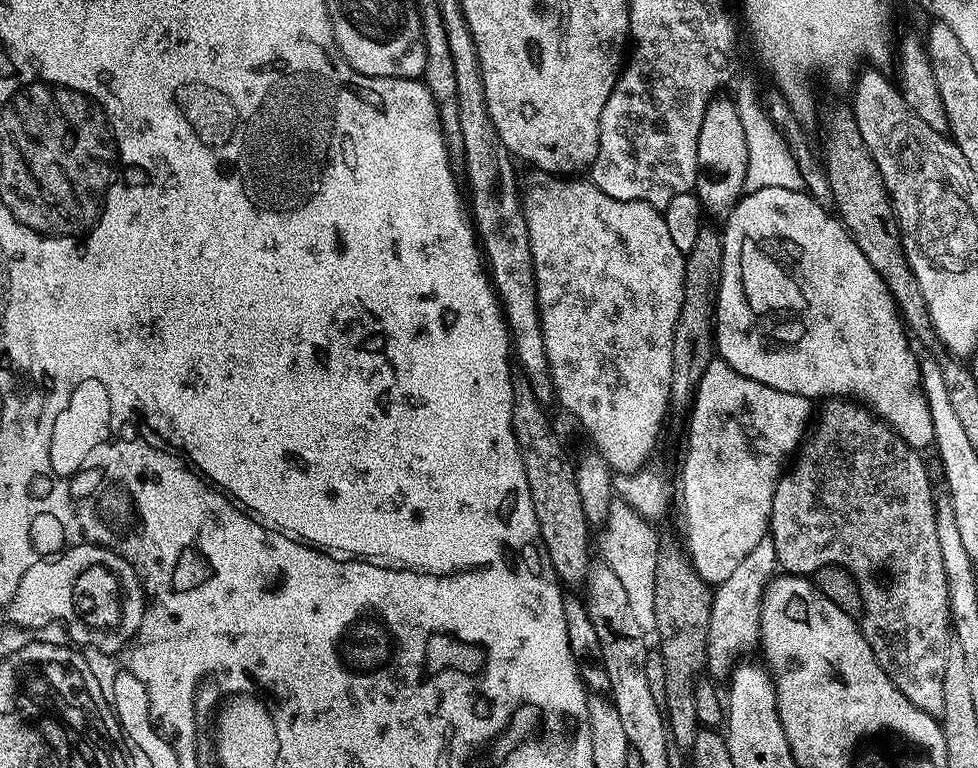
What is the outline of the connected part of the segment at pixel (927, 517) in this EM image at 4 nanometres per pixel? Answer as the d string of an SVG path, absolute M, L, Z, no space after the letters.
M836 398L824 408L820 416L820 425L811 429L810 435L803 441L798 455L795 457L796 465L789 467L783 473L774 492L772 503L772 518L770 521L770 539L774 542L777 565L785 573L807 577L827 564L841 564L858 582L858 590L862 594L863 616L858 623L863 632L870 650L874 650L874 658L878 666L890 678L890 682L911 702L915 708L920 708L925 715L942 717L942 674L946 666L948 649L948 630L950 634L950 611L948 608L948 583L946 570L942 566L942 549L938 547L938 526L936 525L936 500L932 496L932 484L928 481L928 468L917 449L911 448L900 436L897 436L883 420L872 415L859 403L845 402Z

